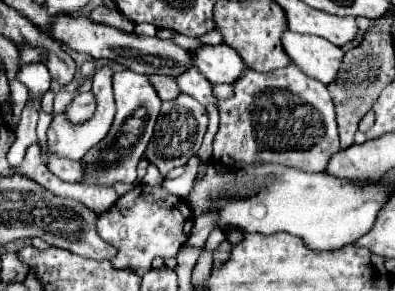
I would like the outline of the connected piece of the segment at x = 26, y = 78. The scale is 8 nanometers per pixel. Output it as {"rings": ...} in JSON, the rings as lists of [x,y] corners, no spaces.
{"rings":[[[28,65],[20,71],[18,81],[22,81],[28,87],[30,95],[42,95],[50,89],[50,73],[44,65]]]}

